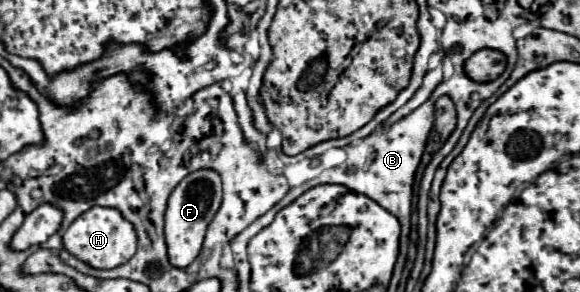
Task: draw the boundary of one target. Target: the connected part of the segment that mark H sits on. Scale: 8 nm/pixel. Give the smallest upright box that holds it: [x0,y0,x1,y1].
[63,207,137,269]

